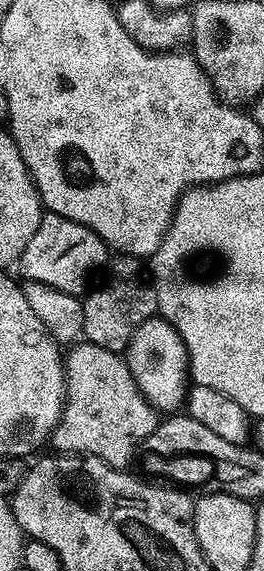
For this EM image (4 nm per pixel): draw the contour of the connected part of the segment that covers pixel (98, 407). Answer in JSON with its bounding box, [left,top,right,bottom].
[50,341,158,469]

